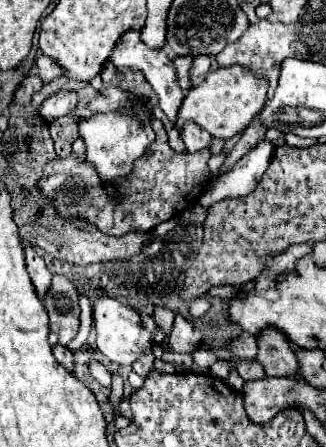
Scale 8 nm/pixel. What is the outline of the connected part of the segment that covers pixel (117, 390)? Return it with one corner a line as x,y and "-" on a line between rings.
112,375
112,393
108,397
108,401
112,403
114,411
116,411
116,403
122,399
124,395
124,379
120,375

